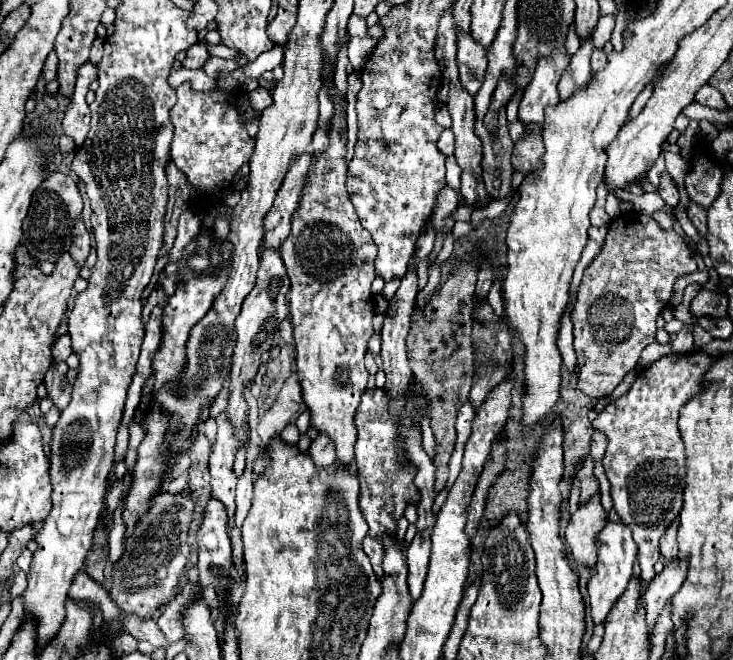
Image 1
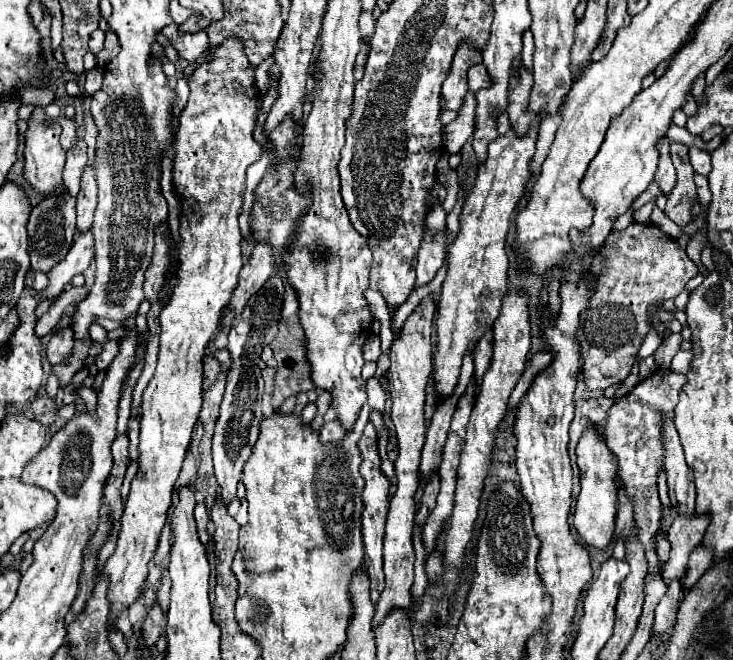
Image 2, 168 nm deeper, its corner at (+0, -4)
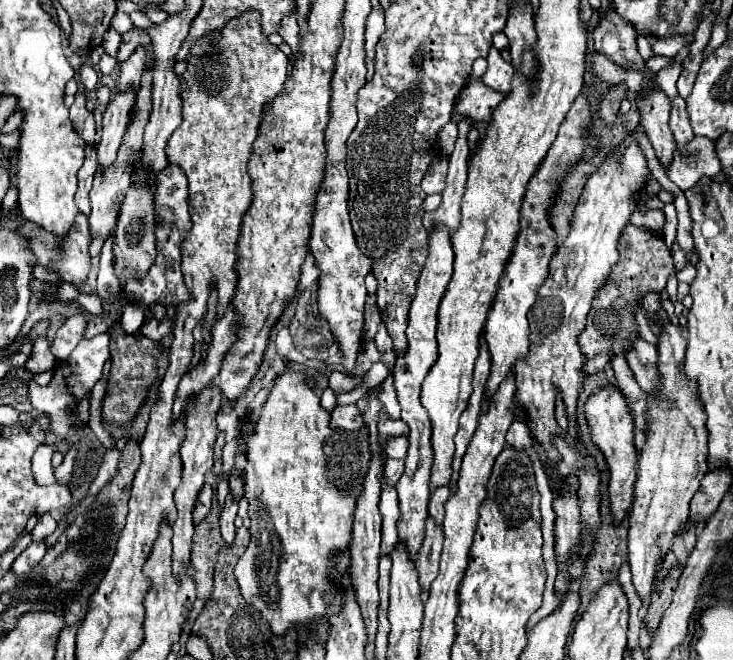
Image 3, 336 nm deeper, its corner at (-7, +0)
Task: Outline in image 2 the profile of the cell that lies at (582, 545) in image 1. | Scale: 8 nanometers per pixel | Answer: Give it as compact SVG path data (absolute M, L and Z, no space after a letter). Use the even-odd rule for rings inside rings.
M588 424L582 432L582 438L576 446L578 466L580 466L580 482L582 490L576 500L576 512L574 512L574 528L582 536L582 540L596 548L606 550L614 536L614 518L616 518L616 492L618 492L618 474L616 474L616 462L614 454L610 454L606 446L606 438L602 436L600 428L594 424Z

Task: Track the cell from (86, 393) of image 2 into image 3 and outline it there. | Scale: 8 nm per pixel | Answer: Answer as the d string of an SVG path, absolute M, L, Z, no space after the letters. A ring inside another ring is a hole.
M117 446L105 450L105 456L103 456L103 462L99 466L99 472L89 488L89 494L97 494L115 474L117 474L117 464L119 464L119 456L121 456L121 450Z

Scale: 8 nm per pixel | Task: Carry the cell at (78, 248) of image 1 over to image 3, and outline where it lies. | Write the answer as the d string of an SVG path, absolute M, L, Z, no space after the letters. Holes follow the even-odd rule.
M125 92L125 94L115 94L107 104L107 110L103 114L103 124L101 124L101 138L97 142L97 164L103 170L109 168L117 158L119 146L123 142L127 114L133 102L135 102L135 94Z

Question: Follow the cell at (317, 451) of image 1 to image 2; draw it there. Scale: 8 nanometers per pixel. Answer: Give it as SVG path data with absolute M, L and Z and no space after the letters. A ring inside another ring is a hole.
M338 420L326 422L320 428L320 442L336 442L336 440L342 440L344 434L346 434L346 430L342 430L342 426L338 426Z

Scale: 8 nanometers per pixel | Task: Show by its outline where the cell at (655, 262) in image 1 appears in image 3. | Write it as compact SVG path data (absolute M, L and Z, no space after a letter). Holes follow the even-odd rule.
M627 224L619 242L619 262L613 266L607 284L593 298L593 310L589 312L587 326L581 332L581 350L585 352L585 374L601 372L615 356L627 356L633 342L639 338L639 326L635 322L635 310L641 308L641 300L649 292L661 294L671 274L677 272L671 250L661 234L647 228Z

